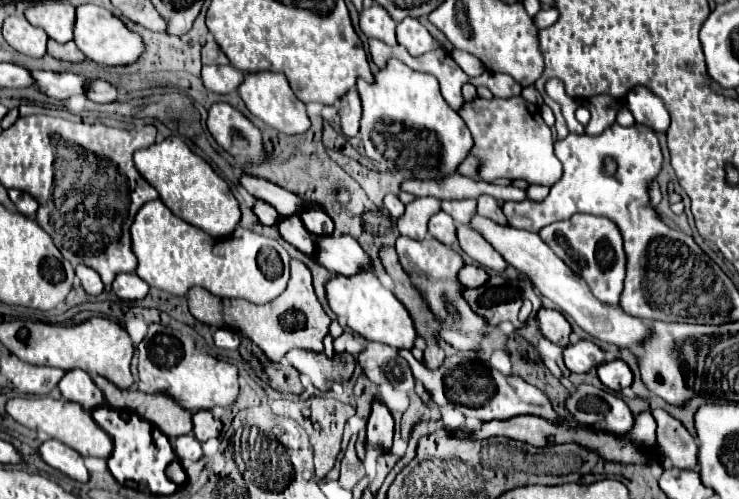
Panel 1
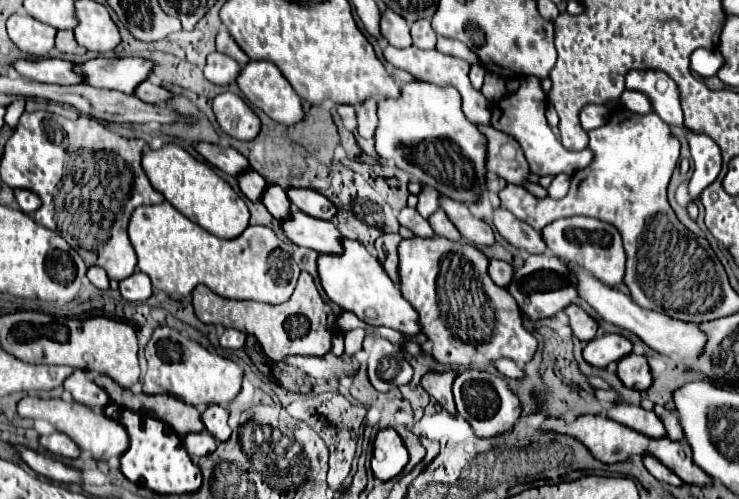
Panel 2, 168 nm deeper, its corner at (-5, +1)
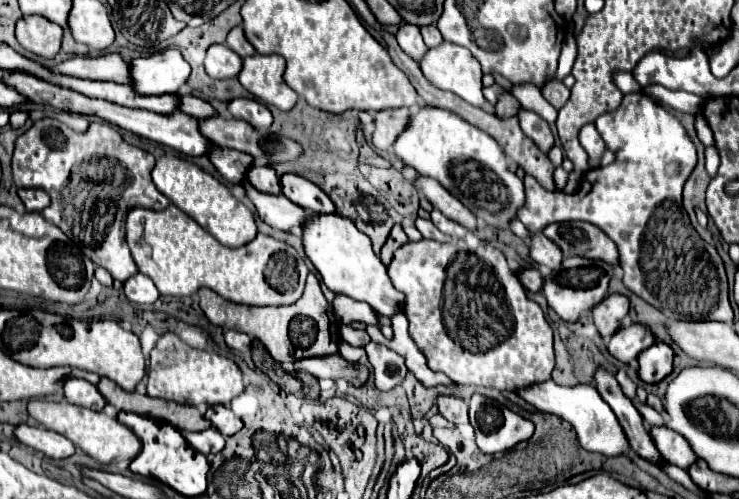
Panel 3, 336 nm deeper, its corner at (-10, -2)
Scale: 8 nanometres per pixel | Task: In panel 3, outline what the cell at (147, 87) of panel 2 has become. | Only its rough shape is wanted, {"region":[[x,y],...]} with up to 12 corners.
{"region":[[183,96],[181,110],[197,120],[217,116],[209,102],[197,96]]}

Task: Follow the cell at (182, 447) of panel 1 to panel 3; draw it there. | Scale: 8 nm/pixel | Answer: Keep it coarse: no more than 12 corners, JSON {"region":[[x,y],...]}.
{"region":[[217,428],[183,432],[197,452],[217,454],[225,438]]}

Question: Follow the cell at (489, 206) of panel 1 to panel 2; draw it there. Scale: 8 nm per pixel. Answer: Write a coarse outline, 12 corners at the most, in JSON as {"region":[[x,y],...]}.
{"region":[[504,207],[494,227],[510,245],[528,253],[546,251],[542,235]]}

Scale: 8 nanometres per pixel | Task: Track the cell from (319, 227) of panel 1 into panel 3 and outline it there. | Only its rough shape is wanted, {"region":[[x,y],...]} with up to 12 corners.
{"region":[[283,174],[281,190],[309,212],[335,212],[331,198],[299,174]]}

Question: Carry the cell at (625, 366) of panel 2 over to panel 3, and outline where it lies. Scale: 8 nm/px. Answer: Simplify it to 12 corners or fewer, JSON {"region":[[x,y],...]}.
{"region":[[657,342],[639,354],[639,376],[647,384],[673,370],[673,348]]}

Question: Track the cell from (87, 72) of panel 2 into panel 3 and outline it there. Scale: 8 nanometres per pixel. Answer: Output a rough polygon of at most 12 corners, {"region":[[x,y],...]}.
{"region":[[169,48],[131,60],[139,92],[171,94],[191,66]]}

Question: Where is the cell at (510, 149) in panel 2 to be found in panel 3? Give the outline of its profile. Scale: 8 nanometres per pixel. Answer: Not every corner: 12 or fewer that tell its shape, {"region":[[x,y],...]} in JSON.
{"region":[[381,32],[391,60],[427,106],[451,110],[503,146],[527,174],[557,190],[553,162],[521,132],[425,80],[419,64]]}

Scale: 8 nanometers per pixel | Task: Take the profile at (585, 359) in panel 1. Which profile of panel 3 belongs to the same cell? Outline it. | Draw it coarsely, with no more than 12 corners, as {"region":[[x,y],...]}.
{"region":[[643,324],[619,328],[609,340],[609,352],[631,362],[655,344]]}

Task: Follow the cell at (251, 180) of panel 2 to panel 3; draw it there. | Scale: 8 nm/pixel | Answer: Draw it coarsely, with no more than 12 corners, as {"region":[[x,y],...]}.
{"region":[[211,142],[207,158],[233,184],[241,184],[253,158]]}

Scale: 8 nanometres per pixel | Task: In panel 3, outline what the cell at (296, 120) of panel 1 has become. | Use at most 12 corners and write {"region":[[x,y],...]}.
{"region":[[283,56],[243,58],[239,82],[259,102],[287,112],[297,94]]}

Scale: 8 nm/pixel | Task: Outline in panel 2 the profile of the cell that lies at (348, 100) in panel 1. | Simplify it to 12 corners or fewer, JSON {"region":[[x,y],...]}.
{"region":[[376,97],[356,107],[358,133],[372,139],[378,117]]}

